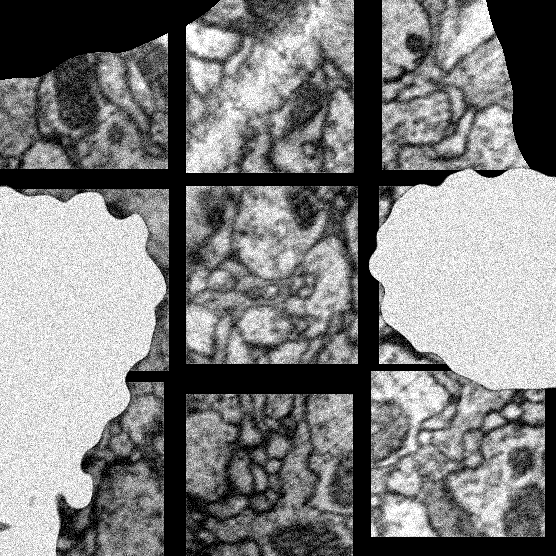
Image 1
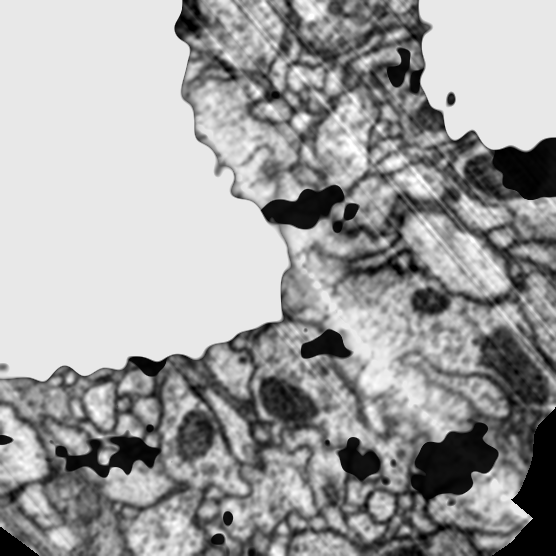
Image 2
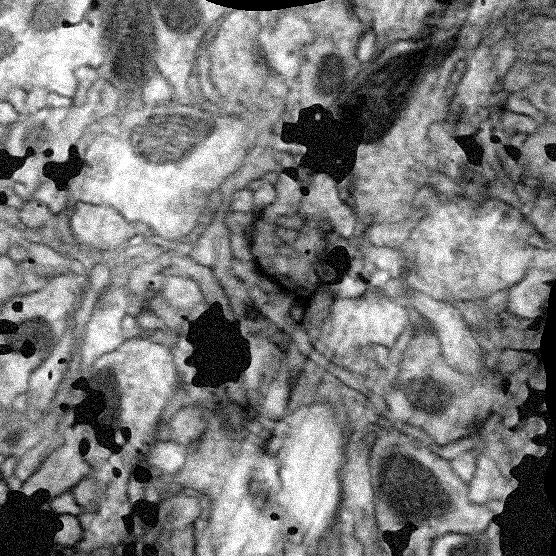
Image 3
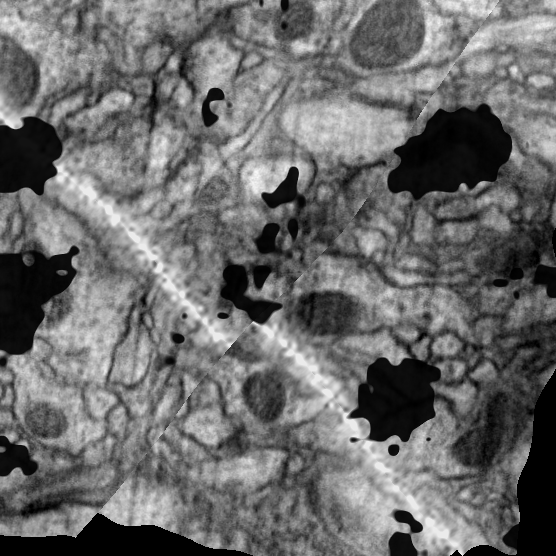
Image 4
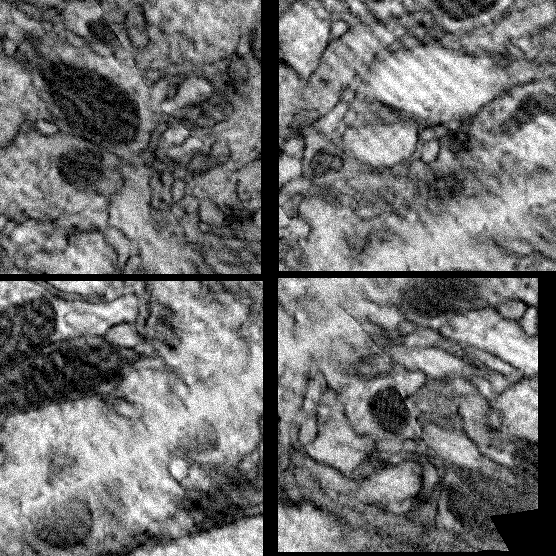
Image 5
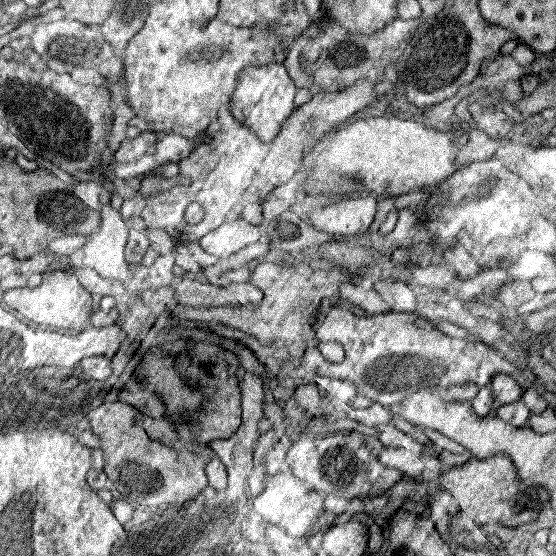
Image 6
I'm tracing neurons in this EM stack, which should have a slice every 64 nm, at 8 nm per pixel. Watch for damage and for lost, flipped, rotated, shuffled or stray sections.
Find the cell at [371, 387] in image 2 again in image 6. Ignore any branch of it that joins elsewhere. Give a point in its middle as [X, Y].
[397, 294]

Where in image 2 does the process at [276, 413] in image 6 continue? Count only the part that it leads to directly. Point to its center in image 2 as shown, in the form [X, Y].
[163, 538]

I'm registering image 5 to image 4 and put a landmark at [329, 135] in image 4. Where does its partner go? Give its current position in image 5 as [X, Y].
[426, 93]

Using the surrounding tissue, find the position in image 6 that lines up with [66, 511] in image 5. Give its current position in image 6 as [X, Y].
[10, 552]

